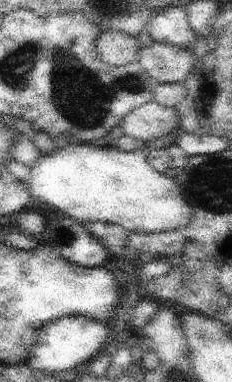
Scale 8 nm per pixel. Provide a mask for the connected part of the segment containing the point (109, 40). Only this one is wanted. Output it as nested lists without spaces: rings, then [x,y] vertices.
[[[114,29],[101,31],[95,44],[101,60],[116,67],[138,61],[142,49],[138,38]]]

